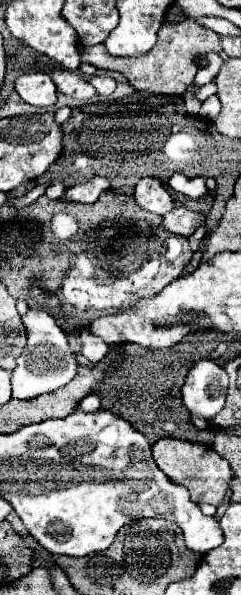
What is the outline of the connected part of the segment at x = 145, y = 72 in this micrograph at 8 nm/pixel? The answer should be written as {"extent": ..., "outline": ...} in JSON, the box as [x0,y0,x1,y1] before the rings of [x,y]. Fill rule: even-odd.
{"extent":[78,21,222,95],"outline":[[[182,21],[182,23],[164,23],[158,31],[158,41],[150,49],[150,53],[140,57],[114,57],[106,51],[106,45],[92,45],[92,47],[78,47],[80,61],[90,63],[100,69],[112,69],[120,71],[130,85],[136,91],[146,91],[154,95],[182,95],[190,83],[194,81],[194,75],[198,71],[198,59],[204,57],[210,51],[222,51],[218,43],[218,35],[196,21]]]}

